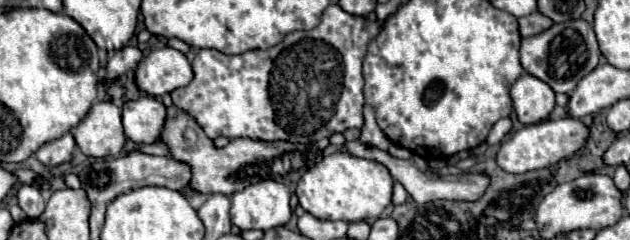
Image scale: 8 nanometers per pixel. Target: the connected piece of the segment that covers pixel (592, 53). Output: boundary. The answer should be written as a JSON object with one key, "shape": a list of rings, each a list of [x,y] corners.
{"shape":[[[569,19],[563,23],[555,23],[551,29],[537,33],[533,37],[523,37],[519,55],[521,55],[519,57],[521,65],[529,75],[545,83],[567,83],[567,85],[549,85],[549,87],[555,93],[569,95],[575,89],[575,85],[599,65],[601,51],[593,27],[585,19]]]}

